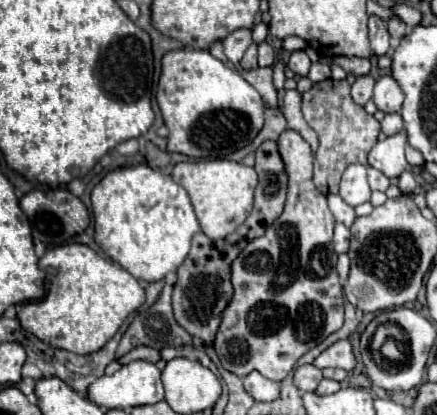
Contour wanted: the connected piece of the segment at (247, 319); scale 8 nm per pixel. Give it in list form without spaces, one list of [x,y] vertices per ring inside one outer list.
[[[286,129],[278,137],[278,151],[288,173],[286,207],[276,223],[262,237],[250,241],[232,263],[234,297],[224,311],[224,321],[214,343],[222,367],[230,373],[246,377],[252,371],[260,371],[272,381],[282,381],[304,353],[314,349],[344,323],[344,295],[336,273],[336,253],[330,245],[336,221],[326,205],[326,197],[312,181],[314,157],[310,153],[310,145],[296,131]]]

